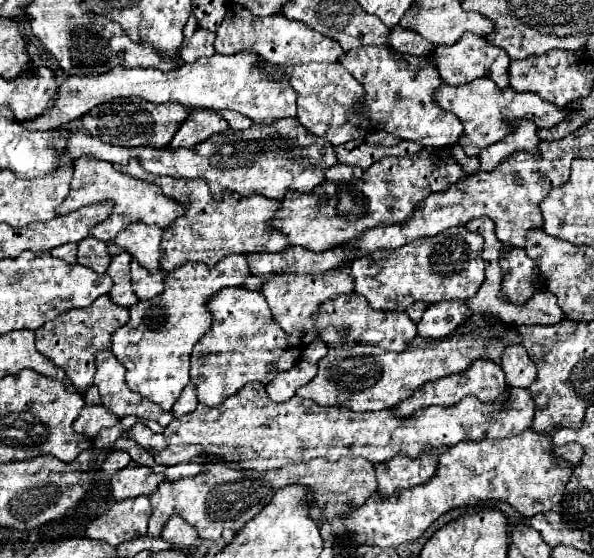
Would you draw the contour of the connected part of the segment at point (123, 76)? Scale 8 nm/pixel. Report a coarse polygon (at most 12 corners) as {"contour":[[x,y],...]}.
{"contour":[[243,51],[177,71],[115,67],[67,77],[29,131],[117,97],[295,117],[297,93]]}

